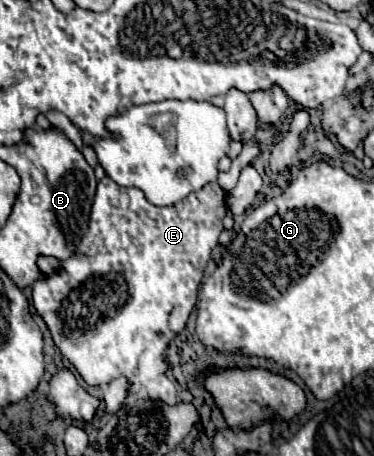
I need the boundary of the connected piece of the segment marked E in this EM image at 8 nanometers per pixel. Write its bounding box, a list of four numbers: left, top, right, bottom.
[33,176,225,406]

